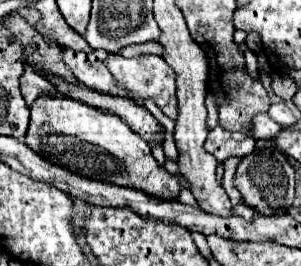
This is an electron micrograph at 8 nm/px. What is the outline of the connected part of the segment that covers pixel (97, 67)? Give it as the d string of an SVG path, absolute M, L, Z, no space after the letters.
M62 48L62 60L70 68L70 72L76 76L76 80L82 82L84 86L96 88L98 92L106 92L112 96L130 98L126 90L114 84L112 74L108 72L100 56L96 56L96 52L74 52L70 48Z

